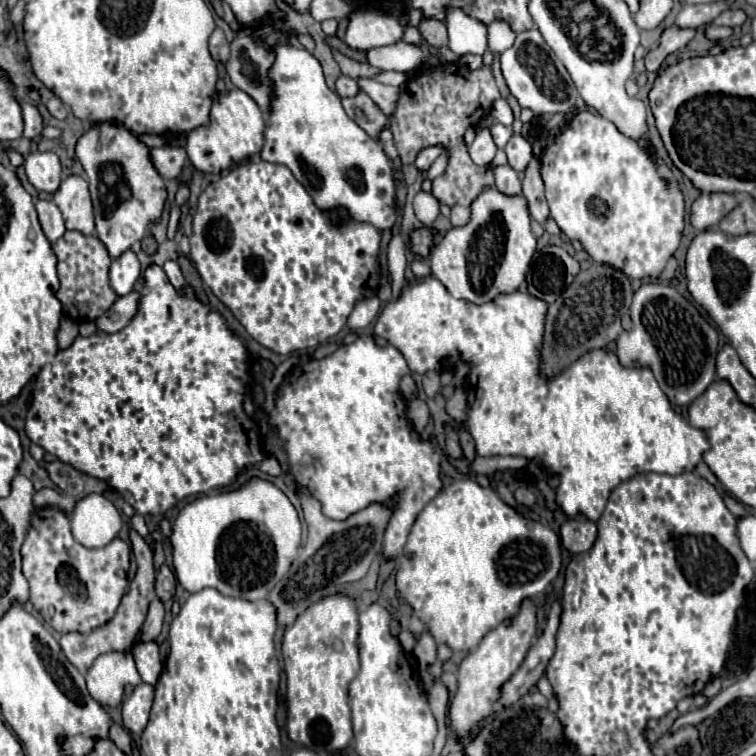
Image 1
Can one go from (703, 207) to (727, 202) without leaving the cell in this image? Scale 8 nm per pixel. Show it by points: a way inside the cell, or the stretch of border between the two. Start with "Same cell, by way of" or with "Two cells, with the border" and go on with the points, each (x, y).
Same cell, by way of (723, 210)

